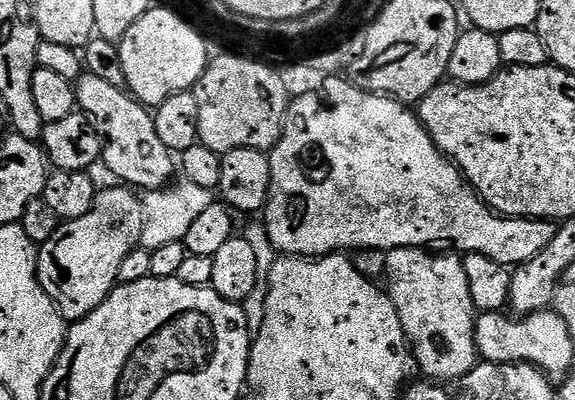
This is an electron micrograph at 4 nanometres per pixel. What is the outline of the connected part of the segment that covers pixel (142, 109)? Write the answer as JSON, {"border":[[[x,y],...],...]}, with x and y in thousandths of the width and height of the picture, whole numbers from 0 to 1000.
{"border":[[[146,180],[137,200],[129,205],[130,258],[136,280],[146,283],[158,303],[158,315],[169,328],[176,348],[179,388],[176,413],[181,413],[200,443],[209,443],[212,460],[221,468],[233,468],[242,478],[261,478],[266,473],[287,473],[299,460],[303,438],[308,433],[308,403],[296,373],[280,358],[280,345],[273,340],[273,318],[264,275],[257,265],[247,263],[243,253],[235,250],[221,223],[205,223],[183,198],[169,198],[169,188]]]}

